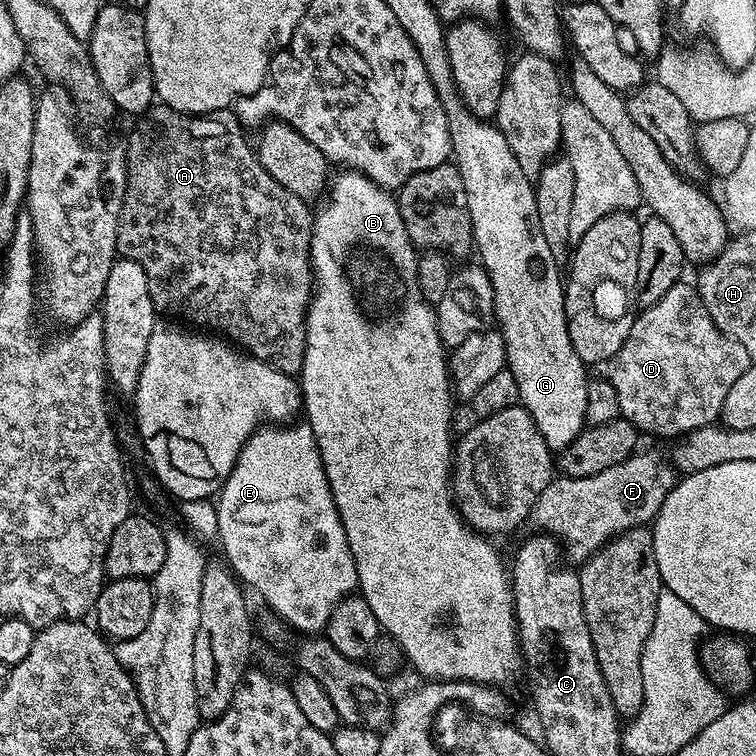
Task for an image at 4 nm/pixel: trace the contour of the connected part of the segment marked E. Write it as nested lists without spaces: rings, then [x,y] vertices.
[[[288,422],[283,426],[261,426],[257,428],[254,435],[244,443],[243,450],[238,454],[234,470],[226,478],[226,482],[220,487],[218,499],[215,501],[216,506],[216,527],[215,531],[220,532],[220,544],[224,547],[222,552],[223,559],[228,561],[233,573],[249,589],[253,588],[286,623],[292,628],[297,628],[302,634],[320,634],[328,624],[330,614],[342,598],[353,595],[358,588],[358,570],[354,562],[354,554],[350,554],[350,546],[346,542],[346,532],[340,521],[332,491],[326,478],[326,470],[322,466],[320,451],[316,445],[316,435],[312,433],[312,428],[307,422]]]

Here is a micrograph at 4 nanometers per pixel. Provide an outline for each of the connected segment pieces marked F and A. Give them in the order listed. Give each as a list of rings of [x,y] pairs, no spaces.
[[[642,452],[618,466],[610,466],[610,470],[586,478],[557,475],[546,490],[538,494],[531,523],[536,523],[541,533],[555,537],[562,545],[563,555],[568,555],[573,565],[583,564],[613,536],[651,525],[658,510],[662,510],[662,502],[666,502],[675,486],[678,473],[665,457],[663,460],[656,452]]]
[[[153,106],[137,119],[140,121],[133,126],[132,133],[128,136],[128,144],[126,143],[124,148],[124,157],[128,163],[128,177],[124,187],[122,214],[118,218],[116,250],[123,259],[138,262],[142,266],[142,270],[146,270],[150,298],[161,317],[177,316],[180,319],[177,321],[187,322],[189,325],[199,326],[204,330],[211,330],[213,333],[227,338],[233,345],[239,346],[247,355],[256,356],[271,368],[277,368],[279,372],[285,372],[288,376],[295,377],[300,372],[302,362],[305,360],[305,318],[314,287],[309,254],[313,213],[305,201],[290,194],[290,190],[278,186],[278,182],[274,182],[274,178],[270,178],[270,174],[266,174],[259,158],[256,157],[253,145],[251,143],[248,145],[244,141],[243,134],[245,135],[245,133],[235,119],[229,118],[228,121],[216,119],[220,118],[212,114],[194,116],[163,106]]]

